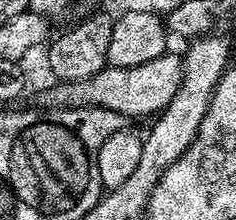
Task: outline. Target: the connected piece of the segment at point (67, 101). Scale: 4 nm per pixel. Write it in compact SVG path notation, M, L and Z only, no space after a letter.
M166 51L158 55L158 59L150 59L150 63L142 63L138 67L108 65L98 71L98 75L90 75L90 79L52 83L48 93L41 95L39 104L49 109L102 107L106 111L118 111L118 115L125 119L155 118L178 91L178 83L182 83L182 57L179 52L172 52Z

